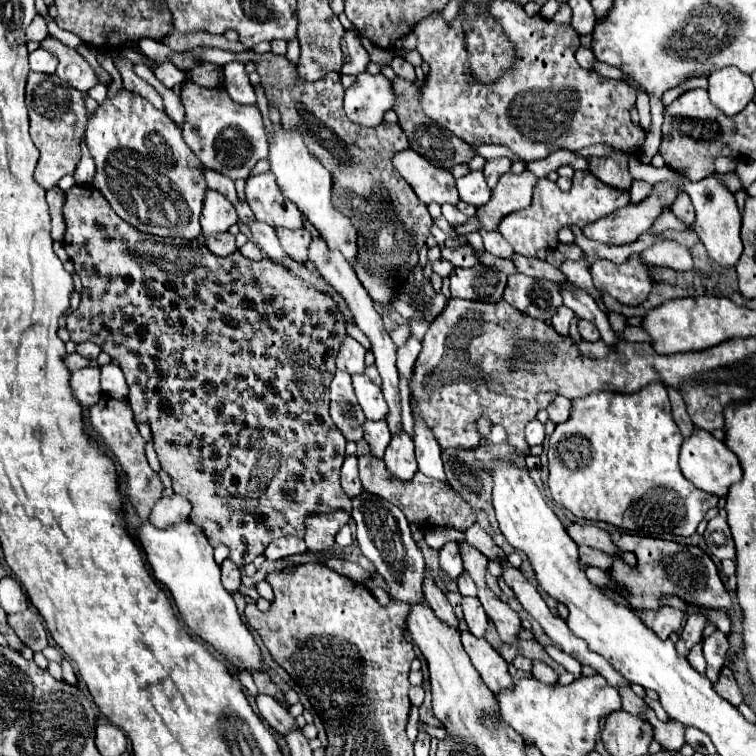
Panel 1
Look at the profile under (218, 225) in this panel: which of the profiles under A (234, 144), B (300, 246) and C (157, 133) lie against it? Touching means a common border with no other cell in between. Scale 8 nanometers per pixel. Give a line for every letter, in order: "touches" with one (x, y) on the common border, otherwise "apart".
A: apart
B: apart
C: touches (203, 204)

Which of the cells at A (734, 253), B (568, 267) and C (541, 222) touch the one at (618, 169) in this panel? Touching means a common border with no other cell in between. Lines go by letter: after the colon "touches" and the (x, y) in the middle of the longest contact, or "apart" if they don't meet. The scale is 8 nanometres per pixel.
A: touches (629, 168)
B: apart
C: touches (605, 183)

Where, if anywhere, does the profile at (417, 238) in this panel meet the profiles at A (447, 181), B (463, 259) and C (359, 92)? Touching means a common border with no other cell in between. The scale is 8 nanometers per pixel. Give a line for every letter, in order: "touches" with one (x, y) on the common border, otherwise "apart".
A: touches (404, 179)
B: apart
C: touches (351, 120)

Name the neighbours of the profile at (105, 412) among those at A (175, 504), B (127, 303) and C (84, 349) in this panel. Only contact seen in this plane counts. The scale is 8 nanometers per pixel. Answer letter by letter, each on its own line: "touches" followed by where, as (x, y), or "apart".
A: touches (154, 505)
B: touches (131, 409)
C: apart

